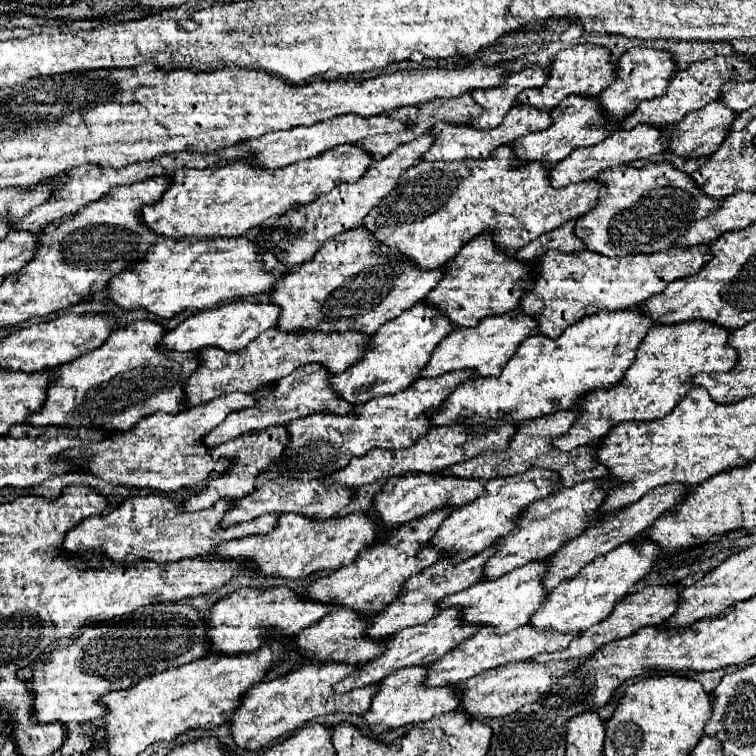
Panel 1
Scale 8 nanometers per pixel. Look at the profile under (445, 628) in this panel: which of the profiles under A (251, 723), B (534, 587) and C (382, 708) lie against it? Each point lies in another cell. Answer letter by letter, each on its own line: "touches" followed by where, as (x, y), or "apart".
A: touches (354, 688)
B: touches (456, 607)
C: touches (400, 668)

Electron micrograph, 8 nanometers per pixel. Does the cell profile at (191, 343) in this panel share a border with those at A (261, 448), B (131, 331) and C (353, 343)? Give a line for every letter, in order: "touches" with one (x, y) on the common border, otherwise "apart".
A: apart
B: touches (171, 349)
C: touches (238, 349)

